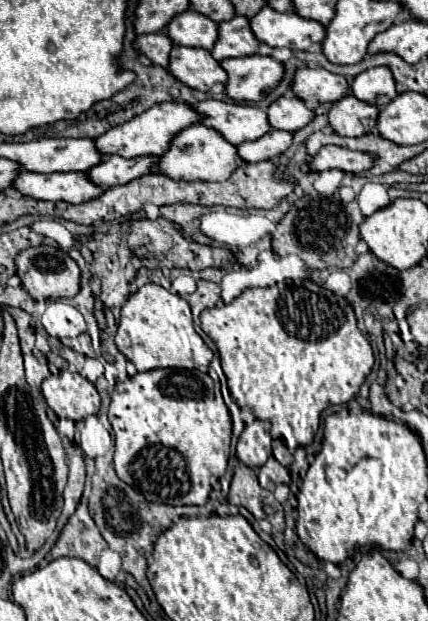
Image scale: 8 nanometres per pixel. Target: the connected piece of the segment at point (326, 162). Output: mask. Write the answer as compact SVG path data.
M324 145L310 169L312 171L324 171L324 169L342 169L346 173L354 173L360 175L364 171L370 171L374 167L376 155L372 153L362 153L362 151L350 151L346 147L336 147L336 145Z

